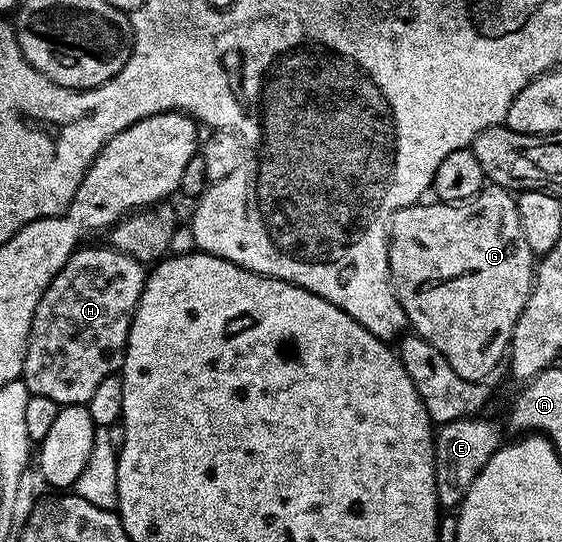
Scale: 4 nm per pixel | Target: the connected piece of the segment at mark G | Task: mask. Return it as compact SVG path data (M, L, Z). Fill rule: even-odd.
M489 185L482 190L480 195L464 203L425 202L418 201L412 203L410 207L399 209L387 224L389 228L389 281L393 285L399 305L403 305L403 313L408 326L421 338L426 339L431 345L435 345L435 349L439 349L439 353L443 353L443 357L447 357L447 365L451 365L451 369L455 369L455 373L459 377L474 381L488 380L487 377L496 369L497 362L506 358L509 350L509 338L513 336L515 329L515 321L519 321L519 313L523 313L523 305L527 305L527 297L533 288L535 256L527 245L527 237L523 237L523 225L519 225L517 200L512 190Z

